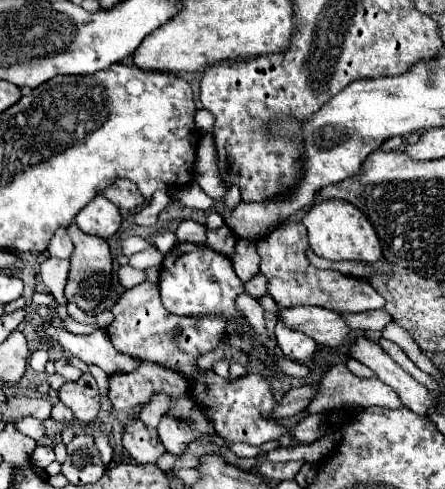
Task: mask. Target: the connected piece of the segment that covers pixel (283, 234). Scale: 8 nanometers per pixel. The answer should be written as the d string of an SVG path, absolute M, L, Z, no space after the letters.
M287 221L279 225L271 235L263 237L257 243L261 255L261 275L269 279L269 295L279 307L297 307L297 305L317 305L331 311L349 311L363 313L369 309L383 309L383 297L369 285L369 281L359 277L349 277L339 271L321 271L309 265L305 251L309 249L307 231L303 223Z

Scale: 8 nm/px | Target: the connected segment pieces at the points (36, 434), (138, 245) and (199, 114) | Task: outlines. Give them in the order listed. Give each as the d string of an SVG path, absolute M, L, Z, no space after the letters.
M25 417L25 419L21 419L15 427L17 427L19 433L29 435L29 437L33 437L35 441L39 441L39 439L45 435L45 427L43 427L43 423L41 423L39 419L35 419L35 417Z
M130 236L127 239L122 240L122 252L127 257L133 255L133 253L141 252L150 247L150 244L139 236Z
M205 109L197 110L195 115L195 127L201 132L212 133L215 118Z

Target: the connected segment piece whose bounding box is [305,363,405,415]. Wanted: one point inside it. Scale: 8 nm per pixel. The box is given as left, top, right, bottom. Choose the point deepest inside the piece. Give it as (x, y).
(339, 387)

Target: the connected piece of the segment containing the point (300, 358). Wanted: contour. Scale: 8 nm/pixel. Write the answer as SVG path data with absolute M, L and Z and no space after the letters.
M277 321L275 337L277 337L277 343L287 359L303 363L303 365L313 361L315 351L317 351L317 343L311 337L289 329L283 321Z

